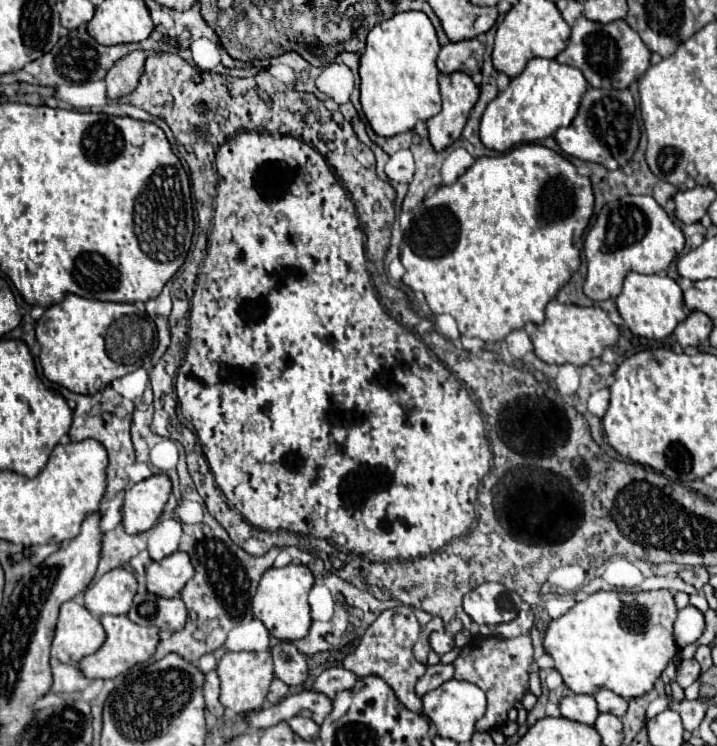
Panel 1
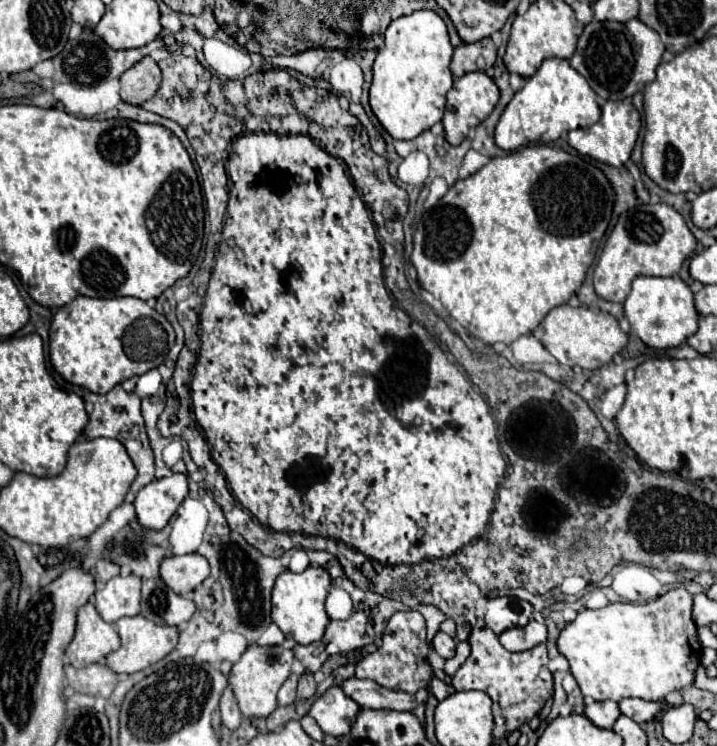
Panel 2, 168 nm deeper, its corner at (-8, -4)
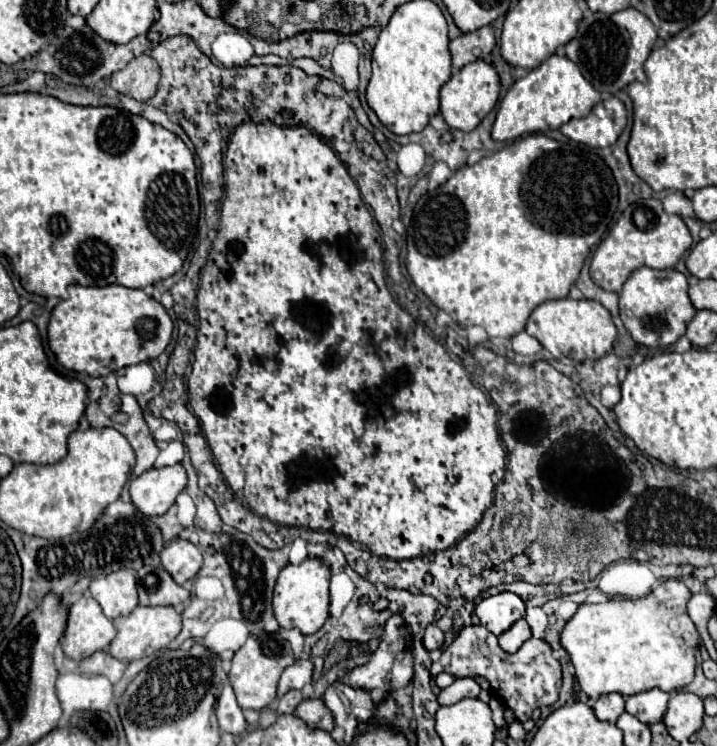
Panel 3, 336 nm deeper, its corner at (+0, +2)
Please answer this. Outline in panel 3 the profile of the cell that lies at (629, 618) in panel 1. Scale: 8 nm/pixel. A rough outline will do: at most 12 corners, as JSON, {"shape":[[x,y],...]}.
{"shape":[[691,591],[581,605],[561,633],[581,689],[675,693],[695,675]]}

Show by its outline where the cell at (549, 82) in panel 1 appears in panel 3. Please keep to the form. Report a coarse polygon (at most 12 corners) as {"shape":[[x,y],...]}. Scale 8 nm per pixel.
{"shape":[[555,53],[513,83],[491,137],[587,117],[601,95]]}

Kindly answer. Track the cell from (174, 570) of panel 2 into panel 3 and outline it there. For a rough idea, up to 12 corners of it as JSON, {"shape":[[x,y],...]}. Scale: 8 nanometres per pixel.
{"shape":[[175,537],[161,553],[163,567],[183,585],[203,565],[197,545]]}

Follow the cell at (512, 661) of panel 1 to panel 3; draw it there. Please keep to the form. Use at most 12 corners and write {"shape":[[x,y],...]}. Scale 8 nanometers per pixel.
{"shape":[[469,625],[433,673],[481,675],[525,723],[557,701],[561,663],[531,637],[505,653]]}

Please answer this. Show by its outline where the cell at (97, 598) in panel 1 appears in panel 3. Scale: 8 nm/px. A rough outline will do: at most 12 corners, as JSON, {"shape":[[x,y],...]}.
{"shape":[[129,569],[93,579],[89,591],[109,619],[139,605]]}

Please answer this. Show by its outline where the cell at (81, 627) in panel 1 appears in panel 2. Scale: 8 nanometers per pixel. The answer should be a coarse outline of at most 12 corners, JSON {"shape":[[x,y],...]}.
{"shape":[[91,603],[77,611],[65,657],[73,667],[101,663],[119,647],[115,627]]}

